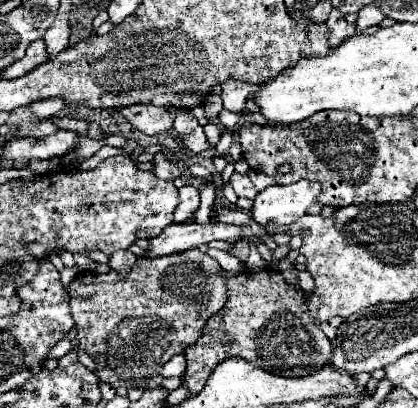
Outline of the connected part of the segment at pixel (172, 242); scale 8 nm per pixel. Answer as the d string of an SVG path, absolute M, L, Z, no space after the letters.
M211 221L207 225L199 223L171 223L161 231L161 235L151 239L151 245L147 247L149 257L161 257L161 255L171 255L171 253L181 253L191 247L199 247L203 243L209 243L213 239L233 243L237 237L241 237L243 225L233 225L233 223L221 223L221 221Z

